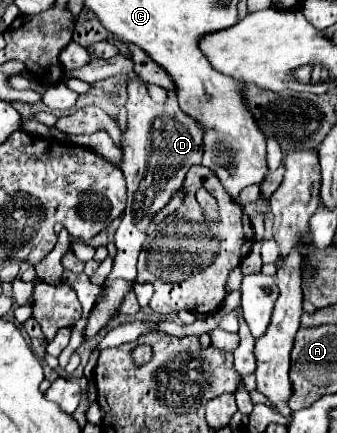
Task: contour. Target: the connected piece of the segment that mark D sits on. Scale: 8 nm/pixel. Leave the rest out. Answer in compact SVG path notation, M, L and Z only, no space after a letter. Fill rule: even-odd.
M129 82L129 98L127 98L129 124L123 132L123 162L119 168L127 180L127 208L123 212L121 224L115 232L117 254L113 260L113 270L101 286L101 294L97 296L95 306L87 316L87 326L83 330L85 342L99 336L99 332L113 320L119 312L125 294L133 288L137 276L137 258L141 254L141 246L147 238L147 228L153 224L153 216L169 204L177 190L181 190L185 174L191 166L201 164L203 158L203 128L187 116L179 104L175 92L169 92L167 104L153 104L149 100L147 88L141 82Z

